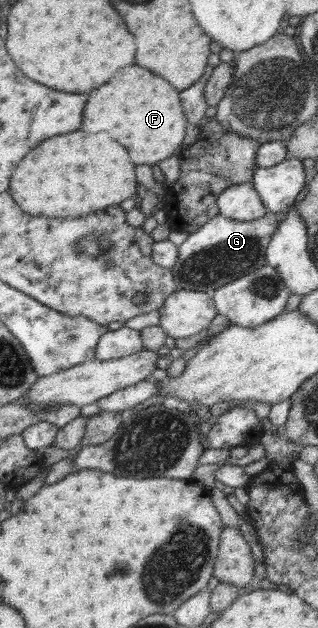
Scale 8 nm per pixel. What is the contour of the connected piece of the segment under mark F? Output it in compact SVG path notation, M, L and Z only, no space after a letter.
M131 65L119 69L113 75L113 81L107 81L91 93L85 107L85 121L81 131L109 131L113 139L121 141L121 145L129 149L133 163L152 166L175 154L175 149L181 147L187 135L187 126L179 91L149 69Z

